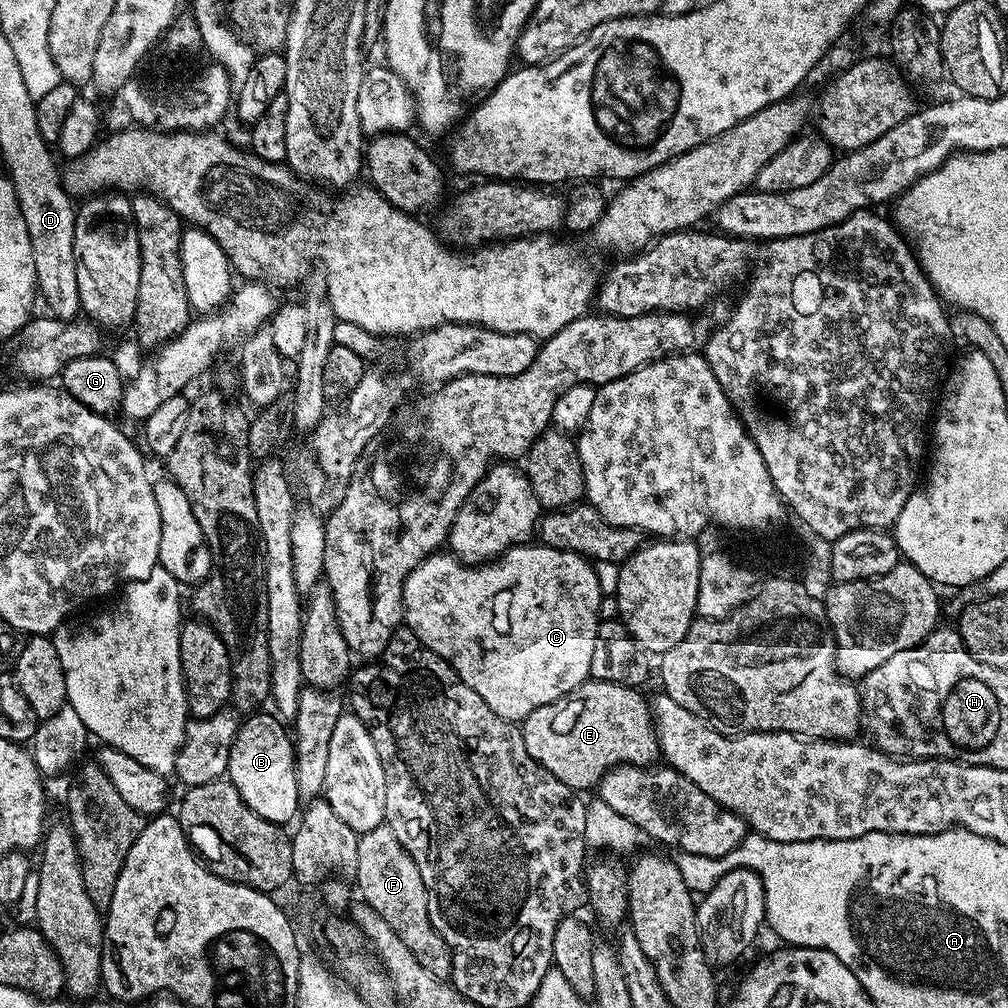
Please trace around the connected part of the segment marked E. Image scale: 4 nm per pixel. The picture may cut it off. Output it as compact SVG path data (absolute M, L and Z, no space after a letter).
M589 678L570 694L546 706L538 706L538 710L534 710L534 714L530 714L522 722L524 741L526 750L530 750L530 758L534 758L534 762L550 770L554 778L566 782L566 786L573 790L595 789L601 778L617 764L655 765L660 756L660 743L656 740L652 709L642 693L643 691L628 688L625 684Z

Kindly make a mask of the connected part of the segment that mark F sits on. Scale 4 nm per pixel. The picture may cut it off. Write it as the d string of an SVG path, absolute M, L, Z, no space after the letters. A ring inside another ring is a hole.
M382 823L374 830L359 833L355 876L356 888L360 891L359 899L386 918L394 934L406 942L410 954L414 954L414 958L418 958L418 962L426 966L430 974L447 981L452 974L454 953L430 922L428 891L422 882L422 874L418 874L418 866L414 866L414 858L410 858L406 846L398 842L398 837L388 824Z

